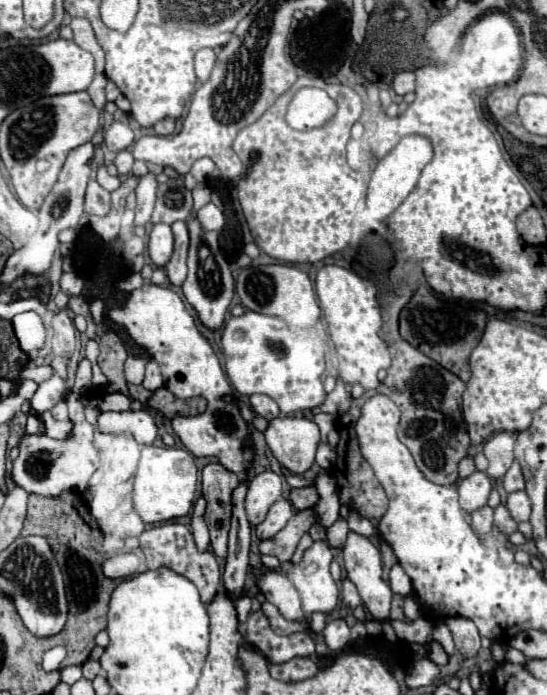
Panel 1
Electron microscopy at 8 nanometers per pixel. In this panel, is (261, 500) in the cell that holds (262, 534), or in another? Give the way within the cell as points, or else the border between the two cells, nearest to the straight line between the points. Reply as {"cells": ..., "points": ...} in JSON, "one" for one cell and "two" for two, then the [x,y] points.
{"cells":"two","points":[[253,528],[265,520],[269,508],[284,495]]}

